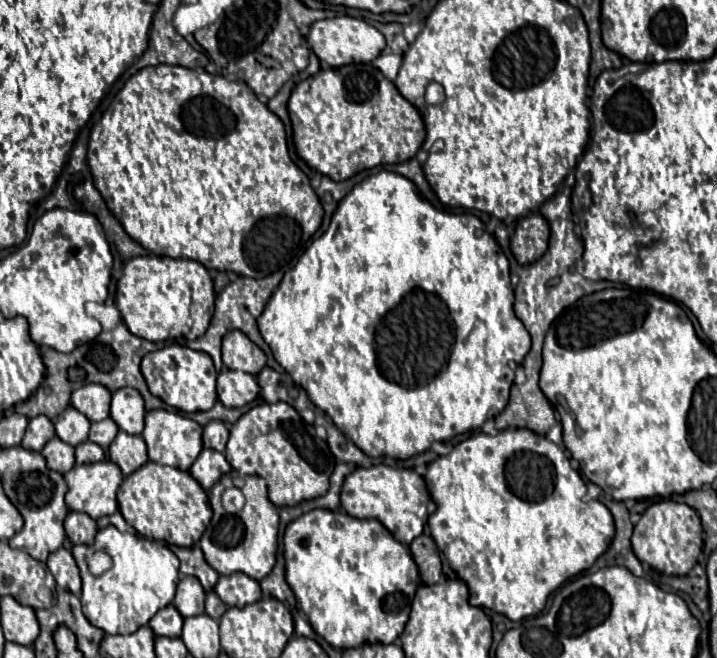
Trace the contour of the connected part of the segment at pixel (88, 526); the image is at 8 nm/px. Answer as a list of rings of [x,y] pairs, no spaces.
[[[68,512],[64,520],[64,530],[72,544],[92,544],[92,538],[96,536],[98,526],[84,512]]]

